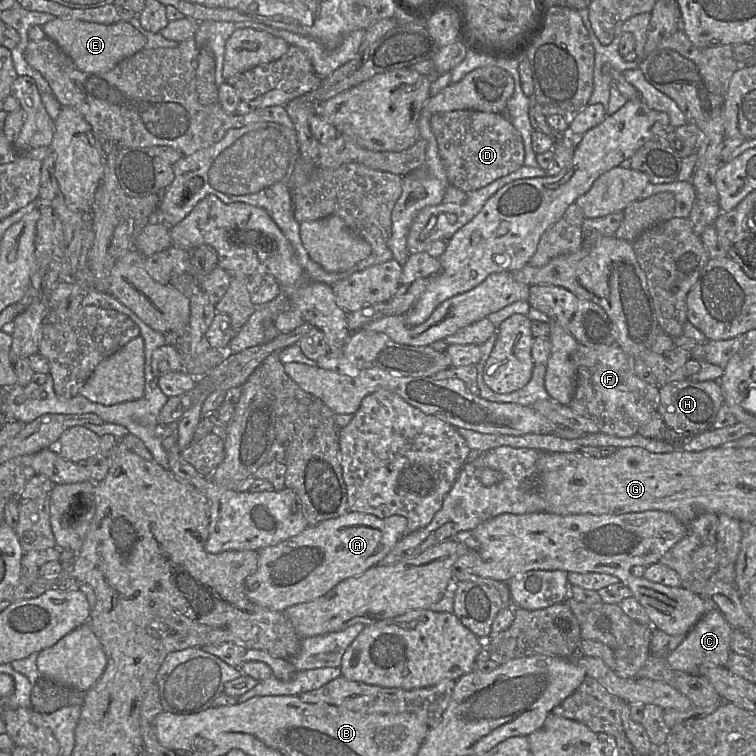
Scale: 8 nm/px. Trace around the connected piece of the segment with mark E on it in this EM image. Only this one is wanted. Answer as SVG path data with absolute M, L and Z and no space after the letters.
M55 17L42 26L46 38L56 43L73 61L78 70L103 73L113 69L122 60L145 48L146 38L129 22L99 24Z

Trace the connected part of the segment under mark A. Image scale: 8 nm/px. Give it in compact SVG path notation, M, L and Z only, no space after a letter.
M353 511L308 526L296 536L258 550L257 570L245 581L246 596L259 606L280 612L317 599L341 581L378 565L406 535L406 529L407 519L401 515L378 518Z

